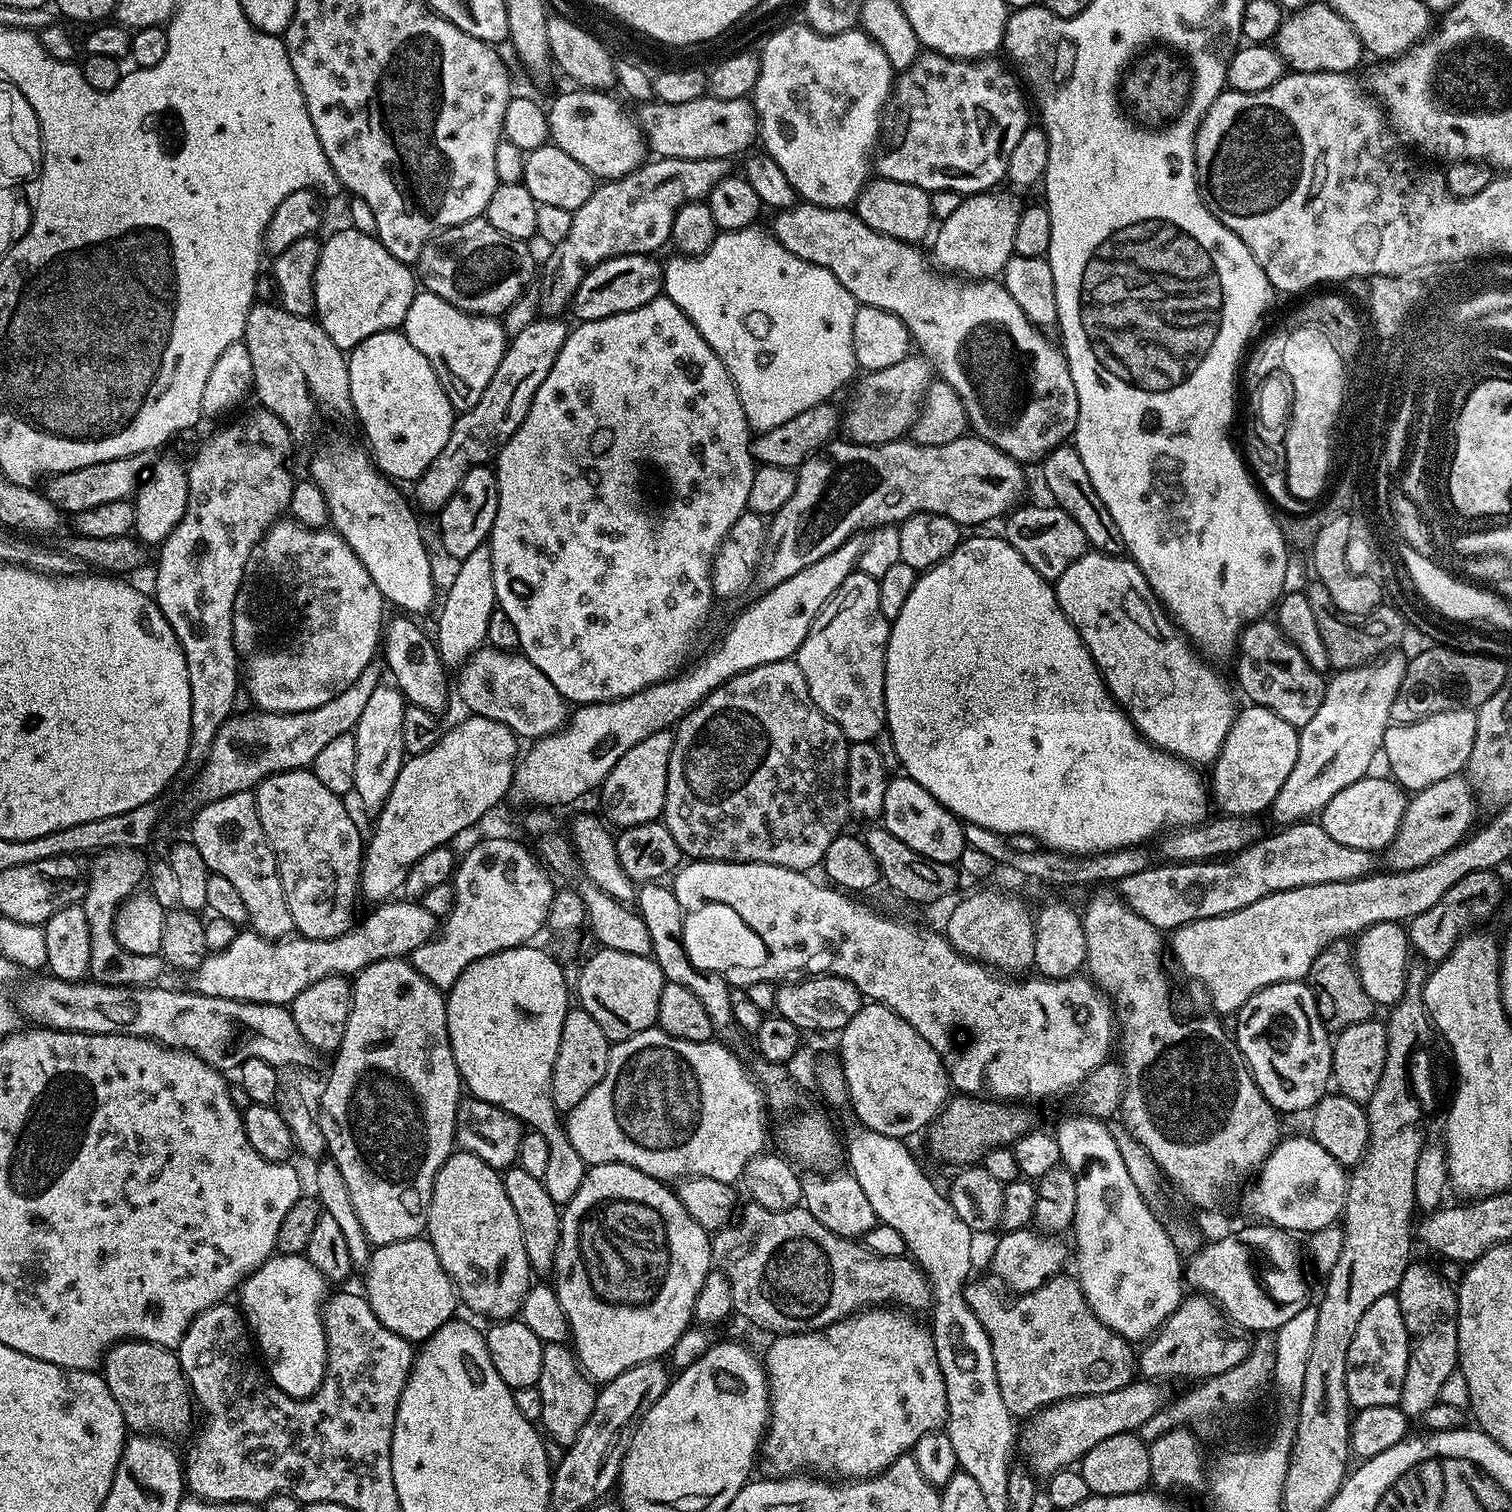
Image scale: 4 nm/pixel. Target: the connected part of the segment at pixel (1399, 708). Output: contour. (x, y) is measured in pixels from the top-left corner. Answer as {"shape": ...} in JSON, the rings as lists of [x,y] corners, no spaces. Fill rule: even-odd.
{"shape":[[[1428,646],[1425,652],[1420,652],[1415,657],[1414,655],[1409,659],[1408,665],[1406,666],[1406,674],[1402,678],[1402,686],[1398,686],[1398,694],[1394,694],[1394,706],[1390,706],[1390,714],[1392,715],[1391,723],[1393,724],[1413,724],[1418,722],[1422,718],[1430,718],[1434,714],[1442,714],[1446,710],[1462,710],[1467,708],[1469,710],[1475,710],[1481,708],[1486,702],[1486,698],[1490,698],[1495,694],[1496,691],[1504,685],[1504,679],[1510,675],[1510,668],[1507,668],[1503,664],[1499,655],[1483,655],[1481,653],[1464,653],[1458,652],[1452,648],[1445,648],[1439,646]]]}

